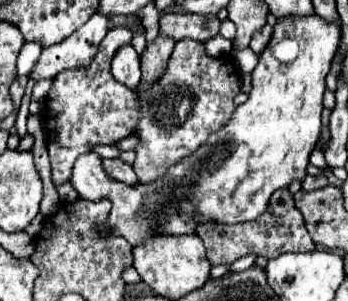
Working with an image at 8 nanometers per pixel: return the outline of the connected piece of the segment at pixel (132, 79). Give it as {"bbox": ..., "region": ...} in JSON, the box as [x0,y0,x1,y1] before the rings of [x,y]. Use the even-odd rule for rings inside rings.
{"bbox":[112,45,140,89],"region":[[[124,45],[112,59],[112,75],[116,81],[134,89],[140,83],[140,55],[132,45]]]}

